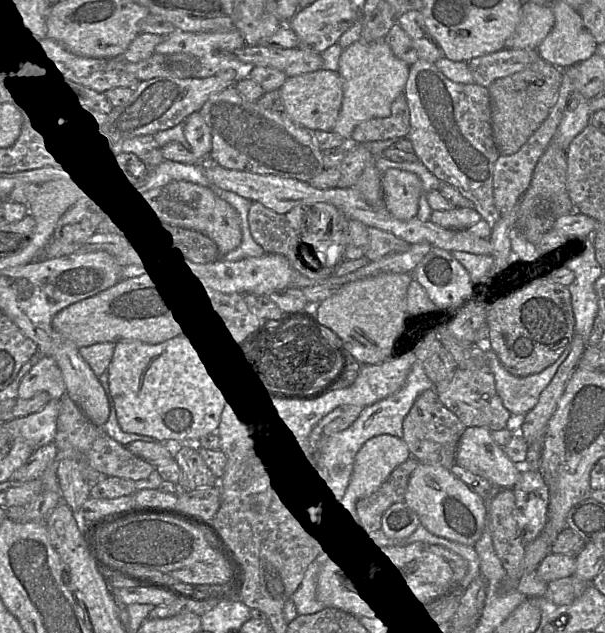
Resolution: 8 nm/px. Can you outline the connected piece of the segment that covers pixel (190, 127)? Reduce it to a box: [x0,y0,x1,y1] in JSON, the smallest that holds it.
[181,111,212,162]

